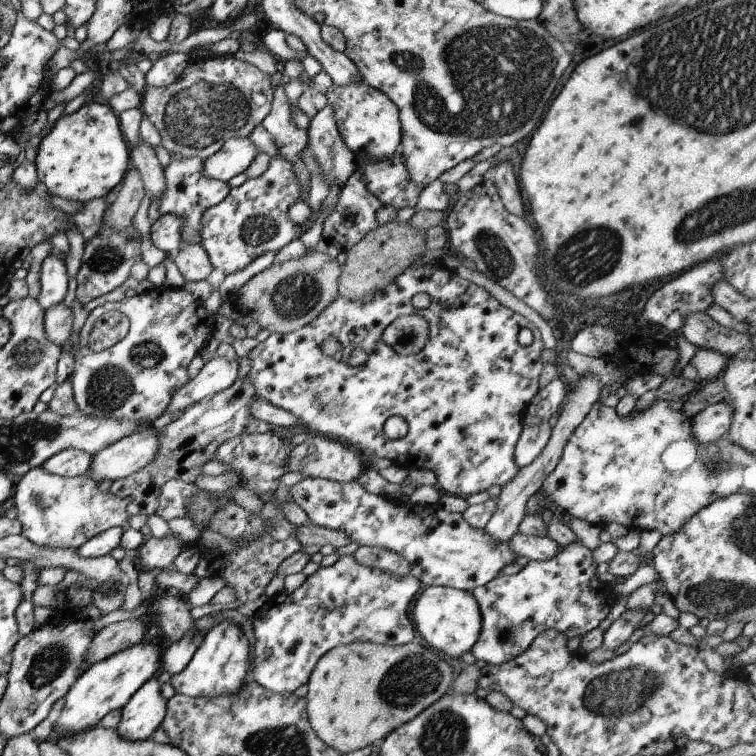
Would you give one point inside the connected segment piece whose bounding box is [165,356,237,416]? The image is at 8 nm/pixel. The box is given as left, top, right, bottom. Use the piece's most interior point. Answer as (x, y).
(217, 373)

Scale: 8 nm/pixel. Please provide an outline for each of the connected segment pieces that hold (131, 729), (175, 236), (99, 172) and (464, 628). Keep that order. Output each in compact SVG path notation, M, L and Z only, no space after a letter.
M156 676L149 678L120 708L120 721L115 730L121 738L142 741L159 728L166 711L166 700L159 688Z
M161 215L150 223L149 240L159 250L176 254L180 248L180 219L175 215Z
M106 103L82 104L73 113L61 115L40 138L34 156L36 180L45 184L50 196L82 203L102 199L122 181L129 168L128 151L116 113Z
M427 587L415 600L413 610L411 611L411 622L415 626L415 630L419 632L419 636L427 642L427 646L447 654L449 658L460 658L463 652L469 652L475 644L480 633L482 618L470 591L462 591L451 587Z

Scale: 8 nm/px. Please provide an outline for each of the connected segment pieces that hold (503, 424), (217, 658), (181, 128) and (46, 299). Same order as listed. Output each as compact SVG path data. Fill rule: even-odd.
M434 262L432 265L424 265L419 268L410 265L407 267L390 285L385 286L381 290L363 296L356 301L348 301L341 295L337 294L331 304L328 304L309 324L302 326L300 329L291 331L290 333L271 333L265 340L258 342L255 348L247 355L252 361L250 372L247 374L252 380L252 385L256 390L257 396L269 401L272 405L286 410L294 414L299 419L299 426L303 426L303 430L308 430L309 435L323 435L339 440L339 442L347 445L351 450L356 450L360 455L368 456L373 454L377 458L388 458L395 465L401 465L406 469L410 468L427 468L432 470L436 476L439 486L447 492L457 497L466 498L471 494L484 491L489 486L501 486L509 482L515 476L519 468L513 462L513 449L518 439L520 430L522 429L521 413L527 403L533 398L533 395L539 390L537 380L543 364L539 361L539 352L544 349L543 342L539 336L539 330L531 322L527 321L522 315L516 314L511 310L503 307L493 297L487 293L482 287L471 283L470 281L460 279L453 271L451 264L445 262ZM417 292L425 292L429 295L430 305L424 310L415 310L411 307L411 296ZM420 313L429 323L429 342L425 343L419 352L414 355L398 355L388 344L382 339L382 332L386 326L389 326L396 318ZM355 328L363 328L365 336L363 340L359 340L353 346L348 341L347 336L351 334ZM521 328L528 328L531 331L533 341L526 348L521 348L517 343L517 332ZM329 337L336 338L341 346L339 356L327 356L320 349L321 343ZM350 348L361 349L366 355L366 361L359 366L349 366L345 362L345 357L349 354ZM389 416L401 416L407 423L407 432L405 436L396 440L385 440L383 438L382 426L383 422Z
M229 619L217 622L203 632L199 646L192 654L187 666L176 675L171 675L169 684L175 693L190 697L221 697L235 694L247 674L249 644L239 625Z
M233 54L212 56L209 58L192 58L188 60L184 73L173 84L166 87L144 85L140 97L140 110L161 137L161 146L171 154L182 157L199 157L204 161L215 154L220 145L231 137L247 137L249 132L259 124L270 109L272 89L270 76L254 66L236 60Z
M54 250L40 264L40 293L36 301L45 310L63 300L67 288L65 263L54 255Z

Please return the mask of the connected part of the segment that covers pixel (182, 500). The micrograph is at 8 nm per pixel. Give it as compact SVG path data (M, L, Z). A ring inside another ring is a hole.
M179 479L168 480L160 488L155 514L165 521L185 516L186 502L192 494L198 493L198 490L193 483L184 483Z

